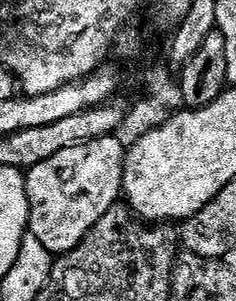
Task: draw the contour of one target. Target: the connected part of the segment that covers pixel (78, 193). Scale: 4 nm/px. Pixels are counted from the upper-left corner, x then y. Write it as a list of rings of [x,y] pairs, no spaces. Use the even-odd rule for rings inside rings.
[[[116,134],[99,136],[78,146],[66,146],[58,150],[58,154],[50,154],[50,158],[38,162],[24,172],[24,189],[28,199],[27,231],[32,232],[34,238],[38,238],[42,246],[46,246],[48,252],[53,254],[69,252],[83,238],[86,230],[90,230],[90,226],[94,226],[94,222],[98,222],[98,218],[106,214],[109,206],[117,203],[122,192],[120,179],[126,151],[125,141],[120,141],[118,137]]]

